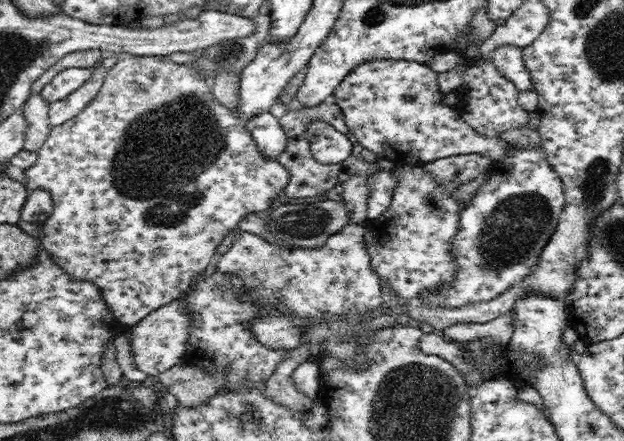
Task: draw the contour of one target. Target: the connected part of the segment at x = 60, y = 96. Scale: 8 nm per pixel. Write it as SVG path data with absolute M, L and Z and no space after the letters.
M91 68L64 69L43 88L40 92L41 97L50 103L63 100L67 98L69 94L81 88L83 84L86 84L91 76L93 76Z

